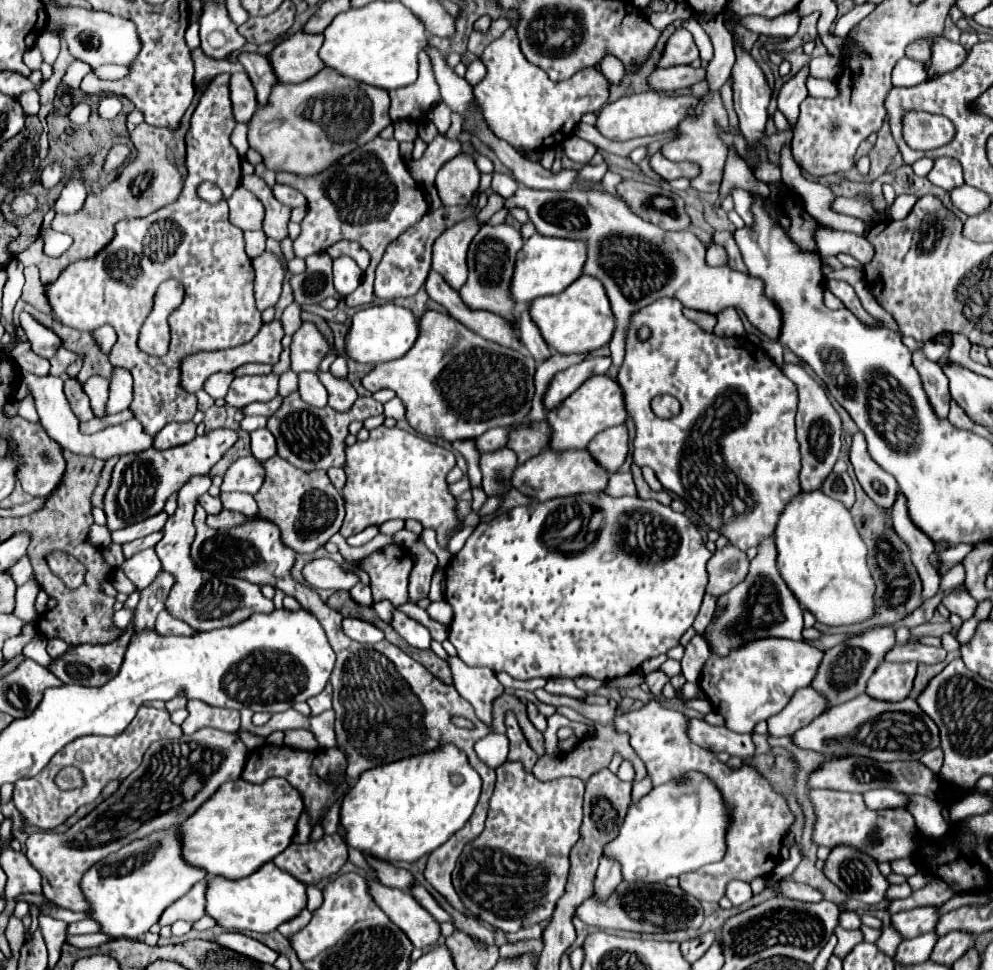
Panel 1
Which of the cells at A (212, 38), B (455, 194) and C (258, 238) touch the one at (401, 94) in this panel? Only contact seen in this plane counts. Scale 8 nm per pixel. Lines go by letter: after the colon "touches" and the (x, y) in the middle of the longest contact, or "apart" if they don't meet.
A: apart
B: apart
C: apart

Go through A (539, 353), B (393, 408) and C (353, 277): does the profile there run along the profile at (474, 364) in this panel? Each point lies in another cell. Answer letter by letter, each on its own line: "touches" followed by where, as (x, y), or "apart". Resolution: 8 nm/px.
A: touches (531, 355)
B: touches (403, 404)
C: apart

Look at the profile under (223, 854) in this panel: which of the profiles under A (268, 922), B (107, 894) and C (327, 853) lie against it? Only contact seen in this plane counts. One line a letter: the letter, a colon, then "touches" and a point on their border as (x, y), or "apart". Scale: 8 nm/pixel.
A: touches (240, 878)
B: touches (183, 857)
C: touches (281, 852)

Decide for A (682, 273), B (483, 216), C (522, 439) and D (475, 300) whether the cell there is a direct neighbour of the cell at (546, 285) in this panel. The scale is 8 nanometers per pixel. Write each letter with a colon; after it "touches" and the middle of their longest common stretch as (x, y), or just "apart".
A: touches (570, 239)
B: apart
C: apart
D: touches (511, 277)

